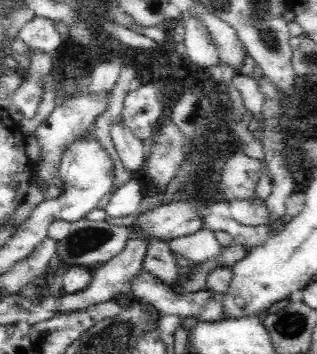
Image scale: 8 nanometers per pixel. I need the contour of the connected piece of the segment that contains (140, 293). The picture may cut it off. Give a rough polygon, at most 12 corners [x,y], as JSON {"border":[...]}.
{"border":[[142,273],[131,281],[137,299],[162,316],[198,325],[232,319],[208,288],[178,294]]}

